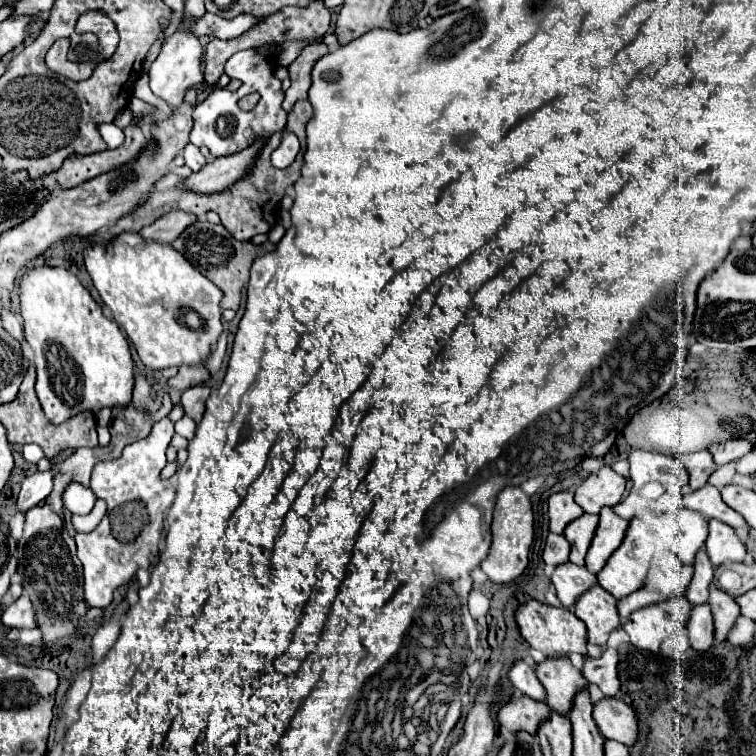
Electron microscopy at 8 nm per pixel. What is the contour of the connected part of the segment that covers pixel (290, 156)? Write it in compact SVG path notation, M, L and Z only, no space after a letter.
M285 133L281 145L271 155L271 162L274 167L287 167L293 163L295 155L299 153L299 141L295 135Z

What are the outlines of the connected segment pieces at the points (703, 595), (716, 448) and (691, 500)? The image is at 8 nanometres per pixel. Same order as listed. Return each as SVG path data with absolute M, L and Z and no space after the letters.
M701 547L695 555L695 563L693 563L693 579L687 587L687 599L689 603L697 605L697 603L707 603L709 599L709 585L713 579L713 565L709 561L709 555L705 553L705 547Z
M729 439L723 443L709 445L709 453L713 455L715 465L725 465L731 461L737 461L739 457L747 455L751 451L751 443L747 439Z
M705 485L689 495L683 497L683 505L687 509L693 509L693 511L699 511L707 517L713 517L713 519L719 519L735 529L746 525L745 520L739 513L733 513L733 509L729 509L723 499L721 499L721 493L717 487L713 485Z

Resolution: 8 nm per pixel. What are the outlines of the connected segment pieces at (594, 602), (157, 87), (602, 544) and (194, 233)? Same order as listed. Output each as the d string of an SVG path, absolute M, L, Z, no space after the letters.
M593 585L593 589L585 591L575 601L573 611L585 623L587 637L595 645L605 645L609 633L621 625L617 613L617 599L601 585Z
M177 29L177 33L173 33L161 47L159 57L151 63L149 87L151 87L153 95L167 101L169 105L181 105L189 87L205 83L205 75L201 71L204 49L199 39L191 33L187 33L187 29Z
M603 507L599 513L599 527L591 541L589 553L585 557L585 567L591 573L599 573L601 567L607 563L607 559L613 555L613 551L621 545L625 531L629 523L615 515L609 507Z
M199 219L193 225L189 225L171 243L171 247L177 249L199 273L203 273L209 281L213 281L225 293L225 297L221 301L223 309L237 311L239 303L241 303L241 291L249 283L249 269L251 269L253 261L261 255L267 255L269 251L275 251L277 245L273 245L271 241L267 241L263 245L255 245L253 241L237 241L231 237L231 233L221 223L213 225L205 219Z

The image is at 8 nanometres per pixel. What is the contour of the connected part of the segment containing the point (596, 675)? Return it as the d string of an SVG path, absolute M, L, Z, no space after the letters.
M605 647L601 657L585 657L583 665L583 677L597 685L603 695L617 695L619 691L619 679L617 679L617 663L619 663L619 653L613 647Z

